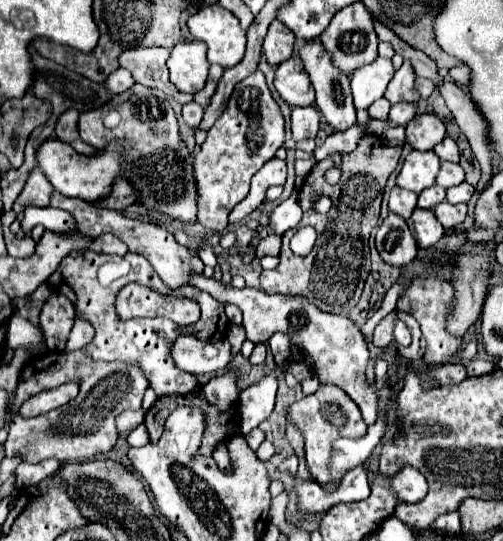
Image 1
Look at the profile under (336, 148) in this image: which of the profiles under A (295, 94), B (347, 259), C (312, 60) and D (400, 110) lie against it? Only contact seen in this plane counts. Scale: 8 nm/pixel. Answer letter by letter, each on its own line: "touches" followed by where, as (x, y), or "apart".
A: apart
B: touches (352, 149)
C: touches (346, 129)
D: apart

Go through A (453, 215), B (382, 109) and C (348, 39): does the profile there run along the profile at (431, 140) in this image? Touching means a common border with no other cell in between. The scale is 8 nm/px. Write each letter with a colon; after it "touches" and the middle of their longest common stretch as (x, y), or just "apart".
A: apart
B: apart
C: apart

